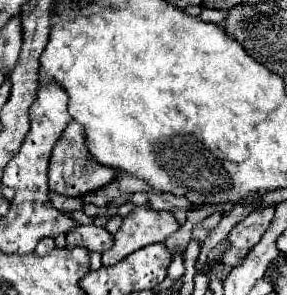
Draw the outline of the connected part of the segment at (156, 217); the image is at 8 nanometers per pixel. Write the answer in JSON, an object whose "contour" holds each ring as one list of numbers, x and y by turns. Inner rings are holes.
{"contour":[[134,208,130,216,124,218,122,228,114,234,114,248,102,254,104,266,114,266,128,254,156,242,164,242,178,230,174,214,156,212,150,208]]}

